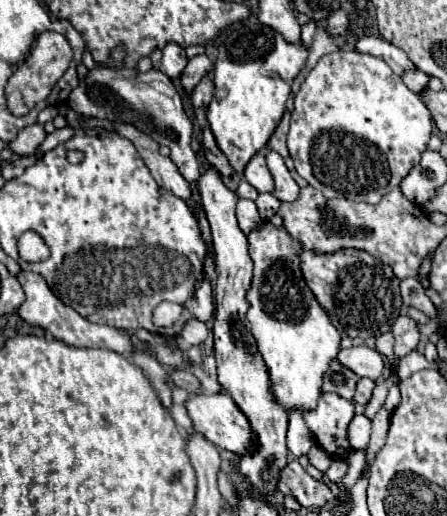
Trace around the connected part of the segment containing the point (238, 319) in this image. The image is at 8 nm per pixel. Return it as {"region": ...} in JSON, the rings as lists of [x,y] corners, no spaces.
{"region":[[[209,167],[201,175],[201,203],[205,209],[205,215],[211,223],[213,231],[213,247],[215,247],[215,267],[217,267],[217,289],[214,292],[215,317],[213,324],[214,355],[217,359],[217,371],[219,371],[219,383],[221,387],[231,395],[235,405],[243,411],[247,417],[251,431],[253,431],[253,443],[255,449],[251,453],[237,457],[237,469],[247,479],[249,485],[253,485],[259,495],[273,495],[277,491],[279,473],[289,463],[289,449],[285,443],[287,433],[287,417],[289,413],[285,407],[275,399],[271,385],[269,385],[269,371],[267,365],[257,351],[255,337],[251,335],[249,323],[245,319],[245,313],[249,309],[249,303],[245,301],[245,293],[249,291],[249,281],[253,277],[253,261],[249,261],[247,251],[247,237],[237,225],[235,217],[235,205],[239,197],[235,191],[231,191],[219,171],[215,167]]]}

